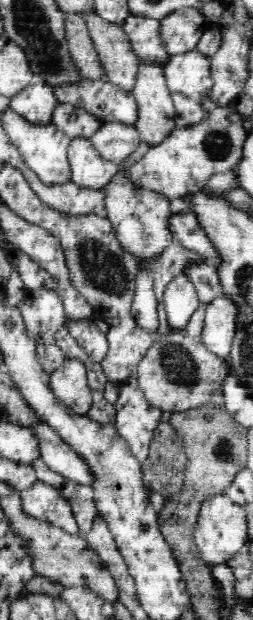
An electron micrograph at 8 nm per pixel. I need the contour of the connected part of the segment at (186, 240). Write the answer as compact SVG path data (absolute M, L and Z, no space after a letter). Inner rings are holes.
M193 212L177 213L177 215L171 213L167 217L167 230L169 230L173 241L203 254L209 261L213 260L219 265L217 256L213 253L213 248L210 247L209 241L205 239L205 234L197 227Z

